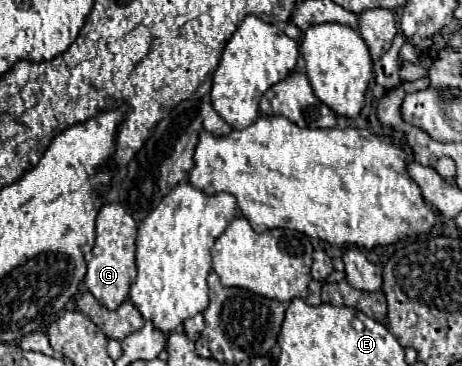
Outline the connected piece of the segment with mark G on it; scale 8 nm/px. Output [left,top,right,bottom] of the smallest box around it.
[84,203,136,309]

